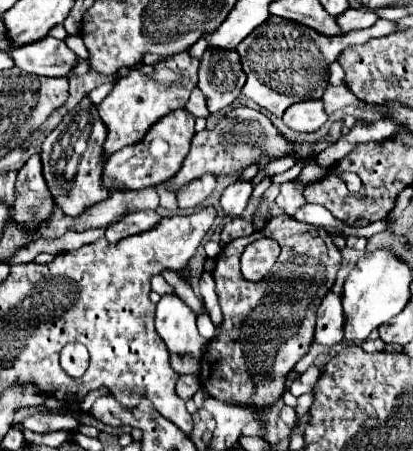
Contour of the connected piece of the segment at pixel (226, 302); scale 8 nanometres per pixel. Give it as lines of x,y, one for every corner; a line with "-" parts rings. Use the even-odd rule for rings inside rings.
281,213
263,231
281,247
269,279
251,283
239,271
239,255
249,243
259,239
259,231
227,243
217,255
213,279
223,311
223,325
219,327
219,335
211,339
199,373
201,387
211,397
253,407
261,417
283,395
287,375
295,363
307,355
313,343
317,307
323,295
331,291
341,265
339,249
321,227
299,223

